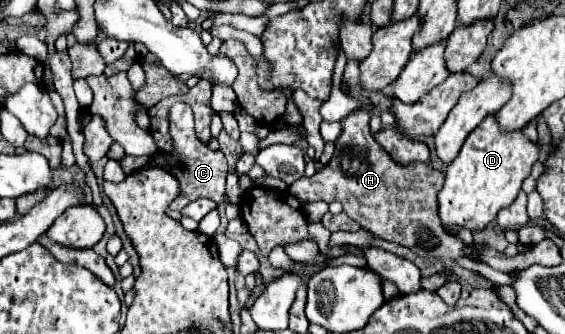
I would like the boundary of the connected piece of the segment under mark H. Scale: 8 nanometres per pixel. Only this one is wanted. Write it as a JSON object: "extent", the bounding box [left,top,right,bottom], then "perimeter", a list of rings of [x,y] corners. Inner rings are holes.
{"extent":[290,60,466,258],"perimeter":[[[348,60],[344,80],[350,86],[350,94],[358,100],[364,100],[368,108],[352,112],[348,118],[342,120],[342,134],[336,140],[334,158],[312,178],[300,178],[298,182],[294,182],[290,186],[290,194],[294,194],[300,202],[338,200],[344,206],[344,212],[364,230],[382,240],[402,244],[420,258],[464,258],[466,244],[460,238],[446,234],[438,220],[436,196],[444,184],[444,174],[424,162],[398,166],[398,162],[394,162],[370,134],[368,110],[372,108],[372,104],[362,96],[364,92],[358,86],[358,60]]]}

